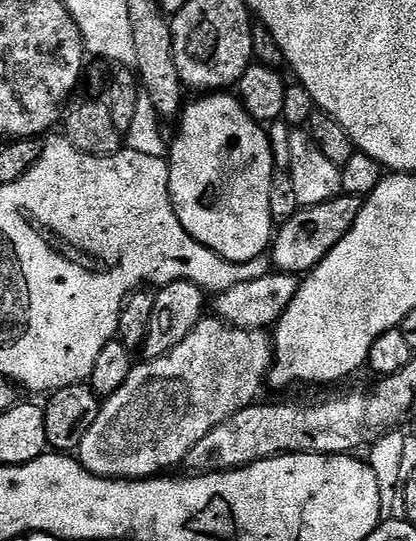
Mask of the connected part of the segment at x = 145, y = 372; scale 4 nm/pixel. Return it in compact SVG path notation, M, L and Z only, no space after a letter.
M216 316L202 317L201 323L171 352L161 358L151 358L134 365L131 376L119 392L104 399L91 432L83 436L79 458L90 470L111 478L151 478L164 475L172 466L181 466L186 456L223 420L235 416L243 408L258 401L261 385L266 385L273 369L275 342L262 330L245 330L242 326L226 324Z

